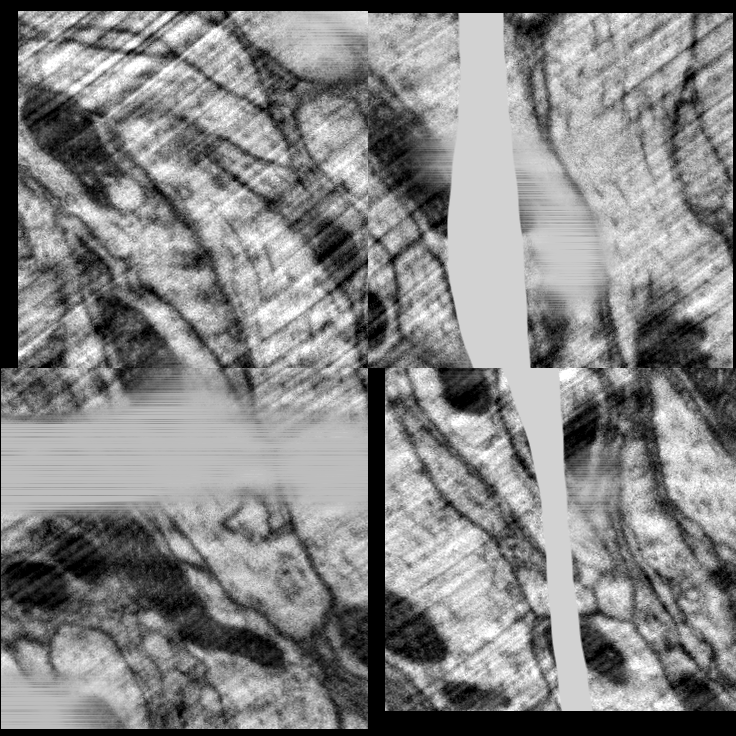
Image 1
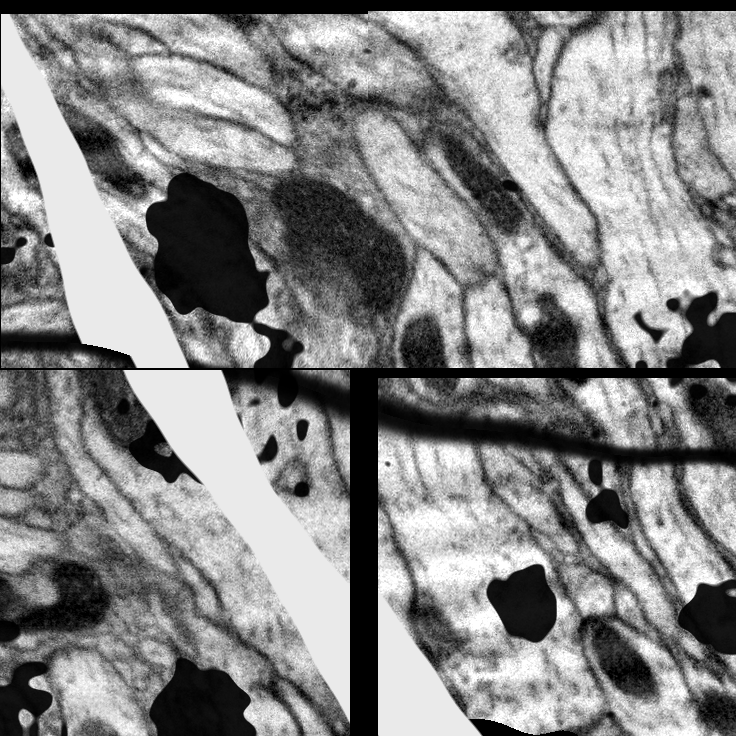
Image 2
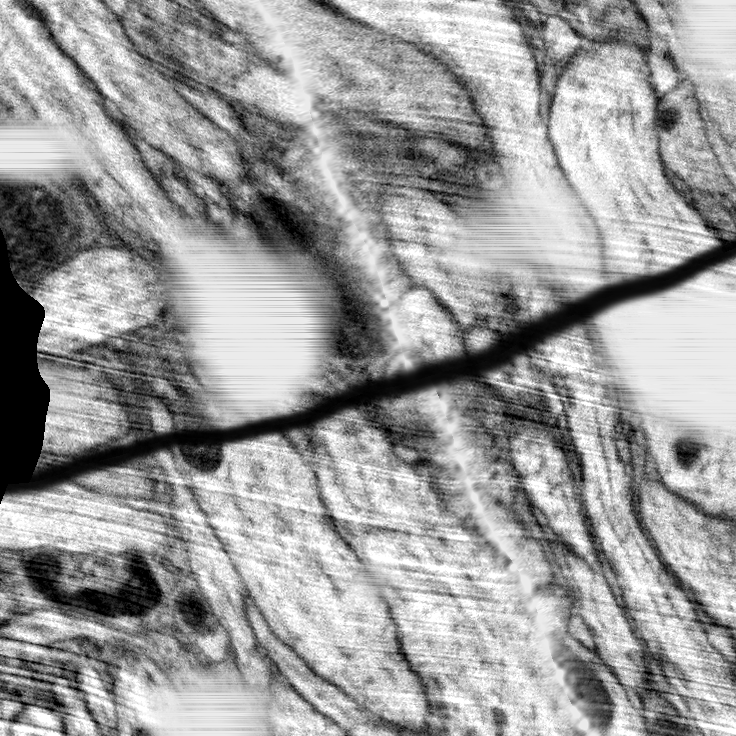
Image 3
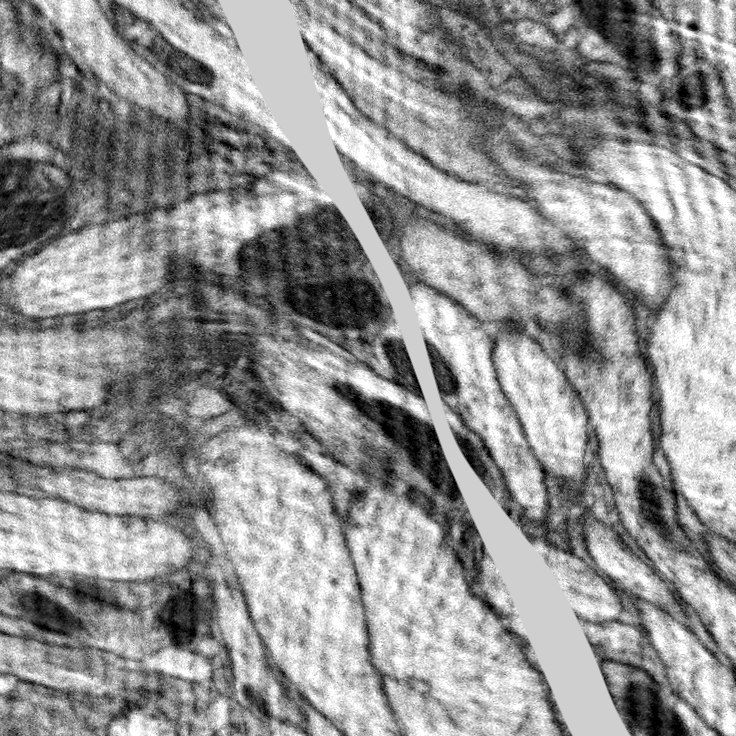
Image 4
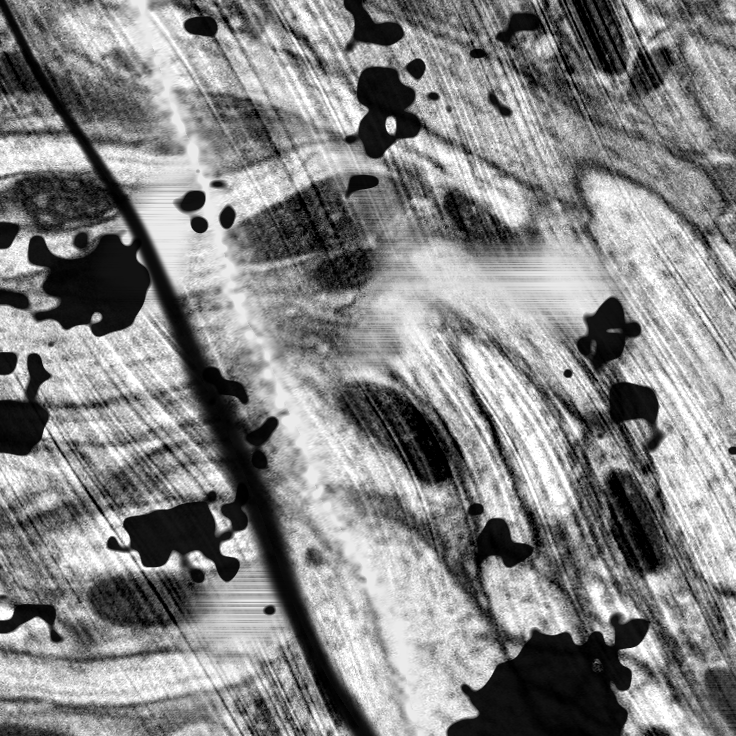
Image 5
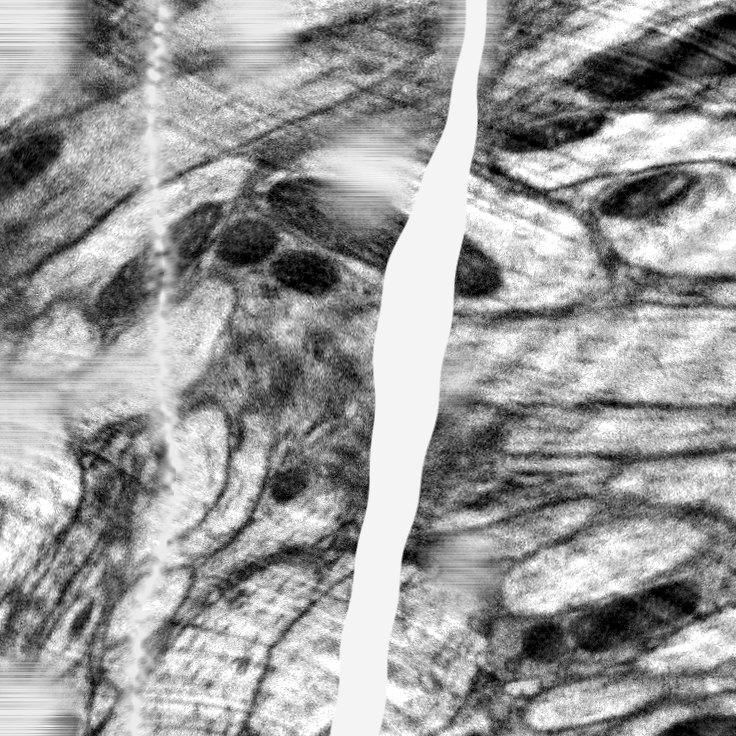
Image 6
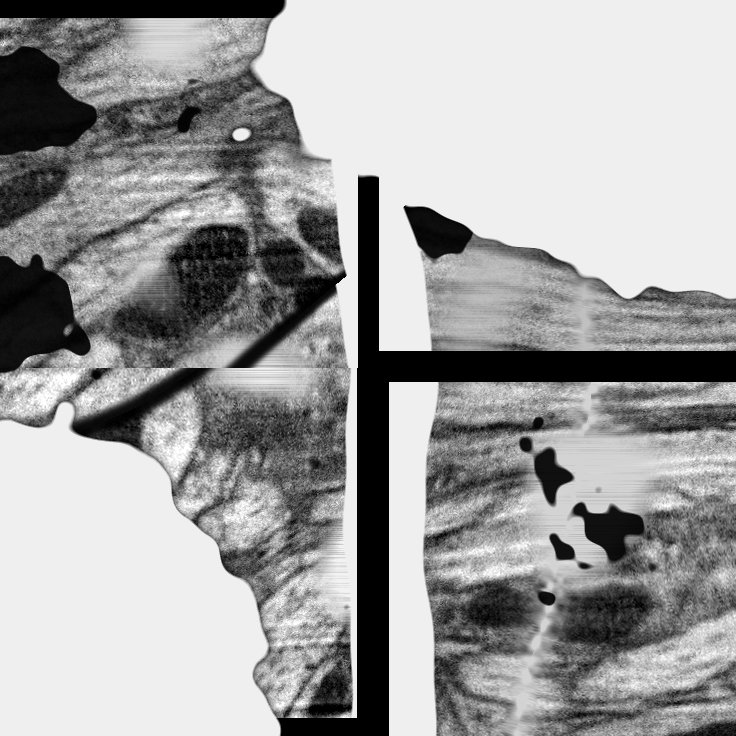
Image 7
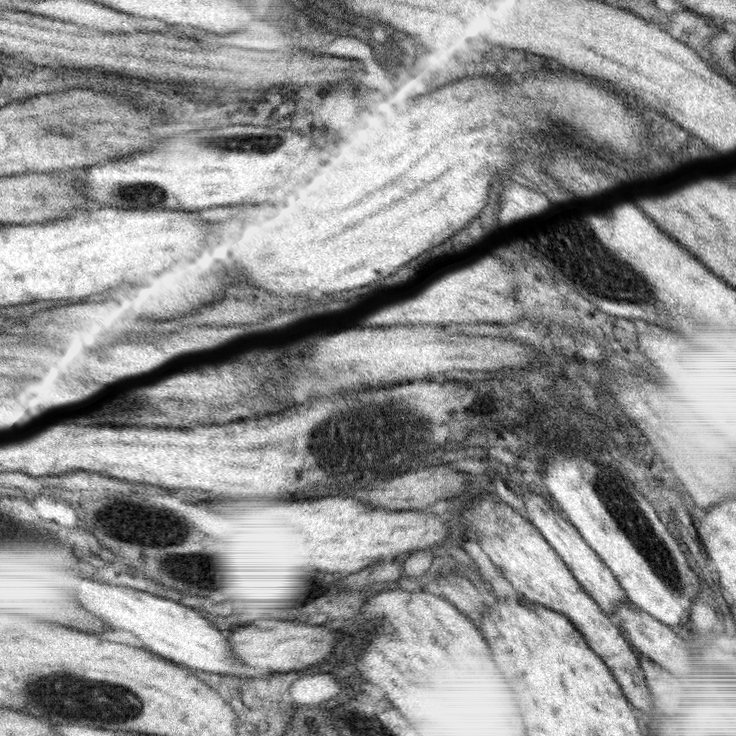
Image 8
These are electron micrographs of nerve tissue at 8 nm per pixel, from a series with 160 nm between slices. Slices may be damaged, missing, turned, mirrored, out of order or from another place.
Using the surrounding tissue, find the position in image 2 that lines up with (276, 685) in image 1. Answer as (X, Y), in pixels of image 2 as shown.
(259, 700)

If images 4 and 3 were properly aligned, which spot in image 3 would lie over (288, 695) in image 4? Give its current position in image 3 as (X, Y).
(321, 702)

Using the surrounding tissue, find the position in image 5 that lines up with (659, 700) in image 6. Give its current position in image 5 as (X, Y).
(124, 693)

